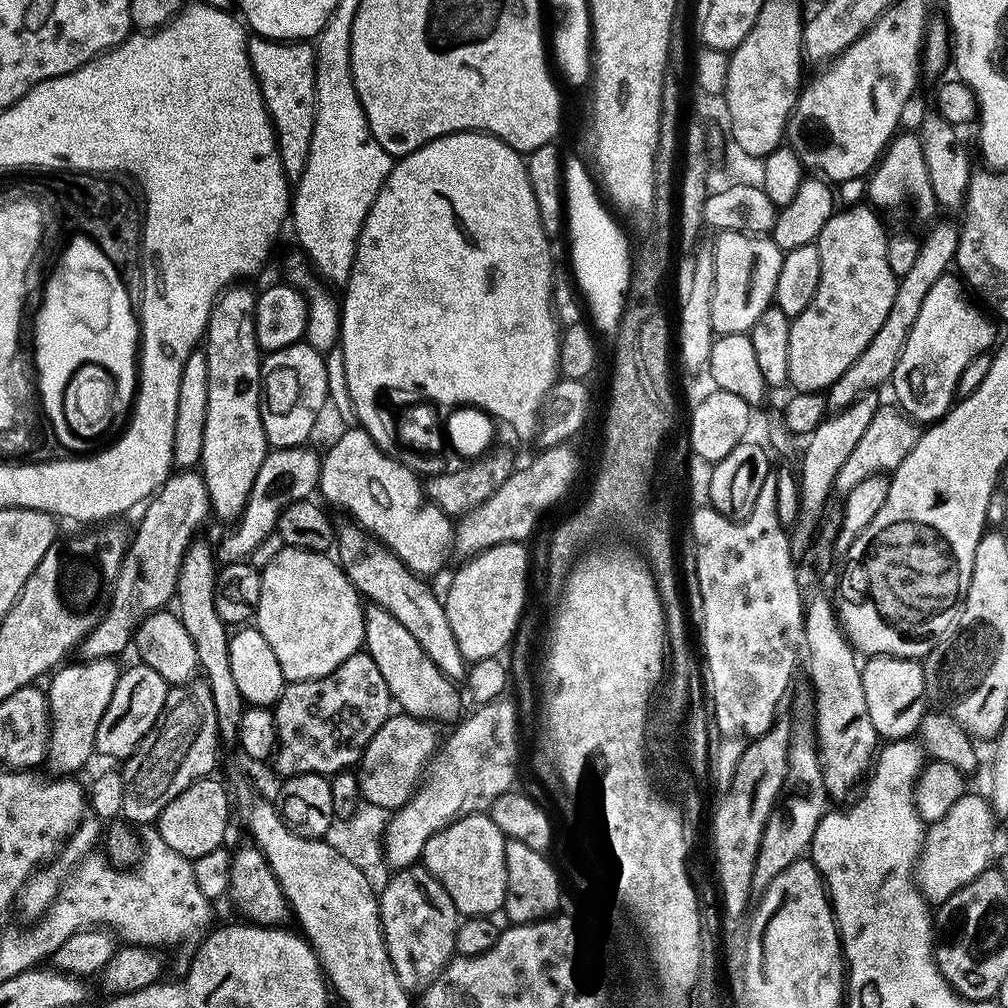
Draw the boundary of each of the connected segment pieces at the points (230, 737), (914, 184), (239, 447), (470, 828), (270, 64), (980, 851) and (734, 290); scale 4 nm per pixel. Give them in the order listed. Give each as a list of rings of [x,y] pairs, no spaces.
[[[195,539],[183,560],[179,574],[176,597],[178,617],[198,650],[199,662],[203,675],[214,694],[216,713],[218,714],[221,739],[232,742],[239,739],[242,732],[246,705],[234,679],[233,667],[230,666],[229,646],[231,644],[228,626],[220,618],[215,606],[215,588],[218,580],[218,561],[215,549],[202,540]]]
[[[916,134],[902,136],[892,142],[878,167],[871,173],[870,183],[867,185],[867,199],[871,207],[881,213],[909,212],[918,223],[931,225],[937,219],[935,216],[936,212],[938,213],[938,205],[926,154],[923,153],[923,142]]]
[[[233,286],[220,297],[208,324],[206,351],[210,366],[210,410],[206,410],[206,442],[199,462],[215,519],[232,522],[239,521],[246,510],[258,472],[270,451],[262,418],[264,366],[255,334],[258,296],[244,287],[248,286]]]
[[[491,815],[465,816],[430,838],[422,864],[454,900],[461,917],[488,918],[496,914],[492,912],[503,909],[508,893],[507,845],[504,832],[492,821]]]
[[[256,36],[248,43],[248,56],[276,127],[284,169],[289,179],[299,179],[309,160],[317,122],[316,49],[308,42],[261,40]]]
[[[966,794],[937,824],[927,829],[924,851],[916,866],[916,886],[929,905],[944,904],[954,898],[958,890],[970,886],[970,882],[993,867],[998,856],[996,823],[998,817],[987,799],[977,794]]]
[[[723,232],[715,237],[715,254],[714,254],[714,288],[713,288],[713,330],[717,337],[722,336],[743,336],[751,333],[752,327],[766,314],[766,310],[773,307],[776,299],[776,287],[778,286],[779,275],[782,273],[784,257],[786,253],[779,248],[771,238],[765,238],[763,235],[749,235],[746,232]]]

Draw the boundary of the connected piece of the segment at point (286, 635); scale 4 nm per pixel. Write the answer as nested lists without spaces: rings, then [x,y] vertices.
[[[284,547],[284,549],[273,558],[268,568],[263,569],[261,586],[262,596],[260,608],[257,609],[254,620],[260,632],[266,638],[266,642],[270,642],[270,650],[274,650],[274,654],[278,654],[278,662],[282,666],[282,674],[284,675],[285,681],[293,684],[304,684],[308,680],[326,678],[330,674],[334,674],[338,670],[338,666],[342,666],[342,662],[346,662],[346,658],[350,658],[355,652],[359,652],[365,647],[367,626],[366,618],[364,617],[366,607],[365,601],[362,599],[359,590],[353,586],[344,568],[341,567],[331,555],[310,552],[306,549]]]

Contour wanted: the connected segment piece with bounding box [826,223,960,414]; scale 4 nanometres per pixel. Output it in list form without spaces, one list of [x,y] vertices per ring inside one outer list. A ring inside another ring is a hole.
[[[939,224],[931,229],[933,232],[929,234],[928,241],[920,244],[918,262],[914,262],[914,270],[910,270],[910,274],[899,281],[894,298],[894,310],[890,310],[890,318],[886,318],[882,330],[874,334],[874,342],[866,346],[862,358],[858,358],[858,362],[854,362],[854,366],[850,366],[850,370],[846,370],[842,378],[838,378],[835,386],[828,389],[826,397],[829,413],[844,412],[865,395],[875,393],[884,383],[887,385],[893,379],[899,359],[906,350],[907,340],[914,330],[915,322],[918,321],[918,314],[922,311],[922,304],[929,297],[930,290],[934,289],[934,284],[949,275],[950,269],[956,262],[960,245],[960,228],[952,224]]]

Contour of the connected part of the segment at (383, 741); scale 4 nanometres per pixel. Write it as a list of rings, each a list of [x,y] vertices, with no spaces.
[[[393,714],[388,717],[387,722],[382,726],[382,730],[378,730],[378,734],[374,734],[374,738],[368,749],[365,750],[364,759],[358,768],[360,794],[363,803],[380,806],[395,814],[415,798],[416,793],[425,783],[426,773],[429,771],[430,765],[437,759],[442,748],[442,736],[440,740],[436,729],[438,728],[435,723],[419,720],[409,715]]]

